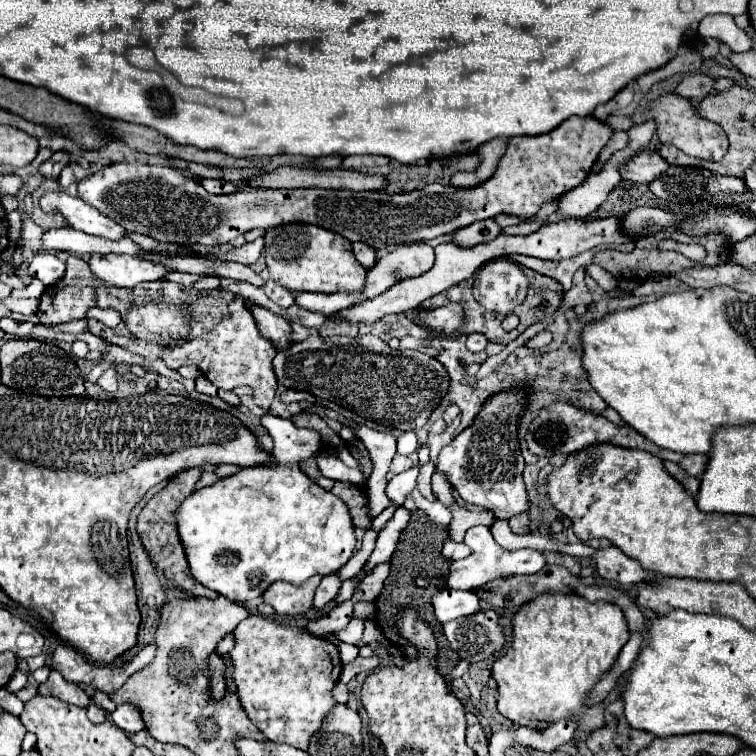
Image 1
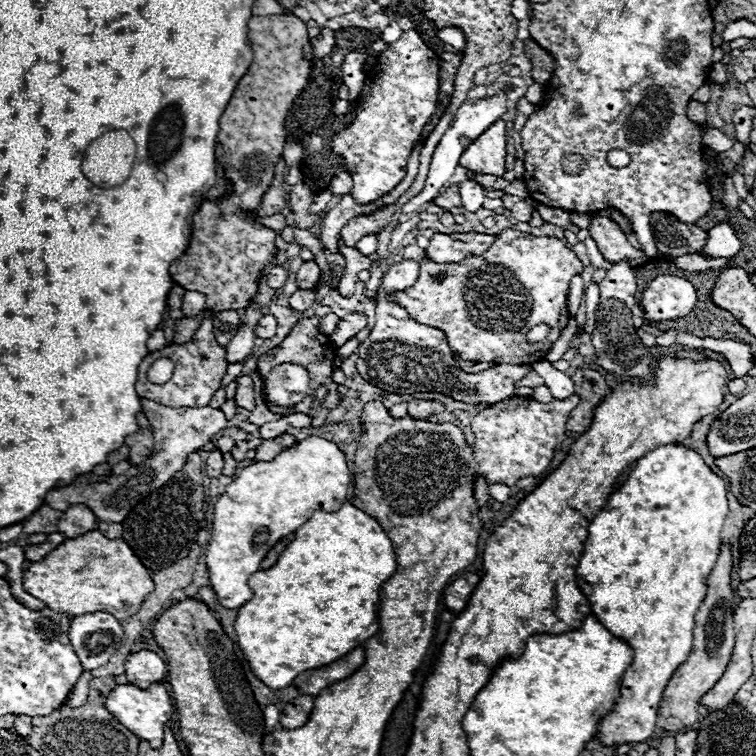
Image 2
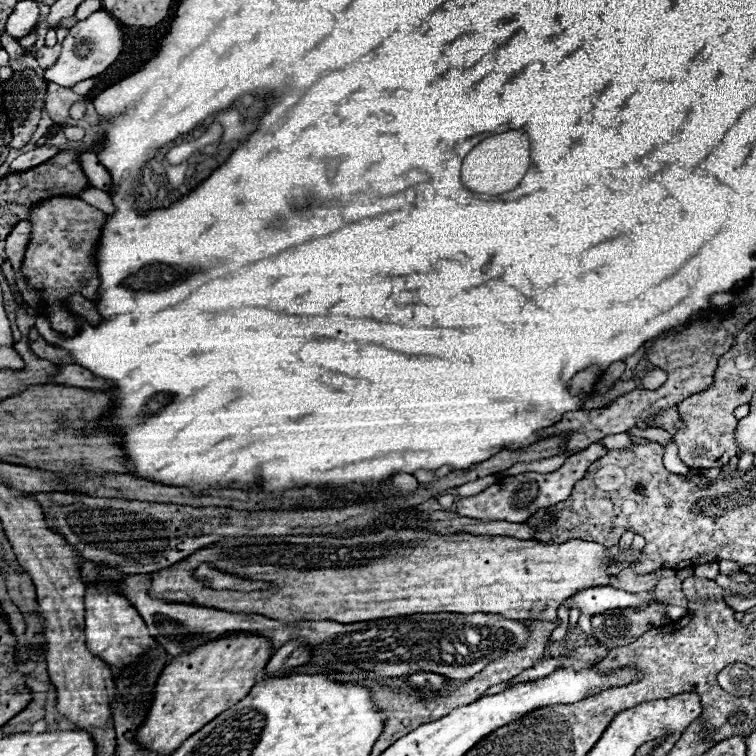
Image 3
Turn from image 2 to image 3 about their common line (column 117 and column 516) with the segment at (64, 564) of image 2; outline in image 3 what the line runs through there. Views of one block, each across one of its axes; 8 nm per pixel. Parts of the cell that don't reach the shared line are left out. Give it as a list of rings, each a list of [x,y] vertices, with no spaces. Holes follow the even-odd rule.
[[[386,528],[382,532],[370,532],[370,534],[356,534],[350,538],[332,538],[332,536],[240,536],[240,538],[228,538],[218,544],[210,544],[194,552],[192,556],[176,562],[170,568],[164,568],[160,572],[152,574],[152,586],[150,594],[160,600],[168,602],[184,602],[184,604],[196,604],[196,606],[208,606],[208,608],[218,608],[226,612],[244,612],[244,614],[262,614],[272,620],[280,622],[298,622],[298,620],[336,620],[340,624],[354,624],[354,622],[366,622],[366,620],[376,620],[376,618],[390,618],[390,616],[406,616],[406,614],[434,614],[434,612],[456,612],[456,614],[474,614],[474,612],[492,612],[492,614],[502,614],[506,618],[520,618],[520,620],[556,620],[556,610],[558,606],[574,596],[578,590],[586,590],[590,586],[602,586],[610,584],[616,580],[616,576],[608,574],[608,568],[618,562],[616,556],[608,556],[608,550],[596,542],[586,542],[586,540],[572,540],[564,542],[562,546],[552,546],[536,540],[516,540],[508,536],[476,536],[476,534],[466,534],[466,532],[456,532],[456,534],[438,534],[430,530],[410,530],[410,528]],[[210,562],[222,572],[236,574],[246,580],[264,580],[272,582],[274,588],[270,590],[254,590],[254,592],[238,592],[238,590],[212,590],[206,584],[194,580],[192,572],[202,564]]]

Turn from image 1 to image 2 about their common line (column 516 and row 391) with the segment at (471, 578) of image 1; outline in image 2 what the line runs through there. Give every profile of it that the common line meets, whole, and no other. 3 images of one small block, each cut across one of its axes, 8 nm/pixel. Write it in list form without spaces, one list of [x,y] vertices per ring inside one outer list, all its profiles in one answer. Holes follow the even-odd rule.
[[[548,360],[534,362],[534,364],[532,364],[532,370],[536,370],[536,372],[544,378],[544,382],[546,382],[550,394],[552,394],[556,400],[564,400],[564,398],[568,398],[568,396],[574,394],[574,382],[570,380],[570,376],[566,376],[566,374],[560,372],[560,370],[556,370]]]

